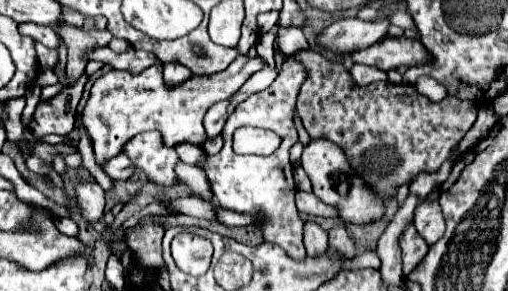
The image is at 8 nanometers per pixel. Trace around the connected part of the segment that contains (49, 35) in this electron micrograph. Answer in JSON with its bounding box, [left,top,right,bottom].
[18,23,58,49]

